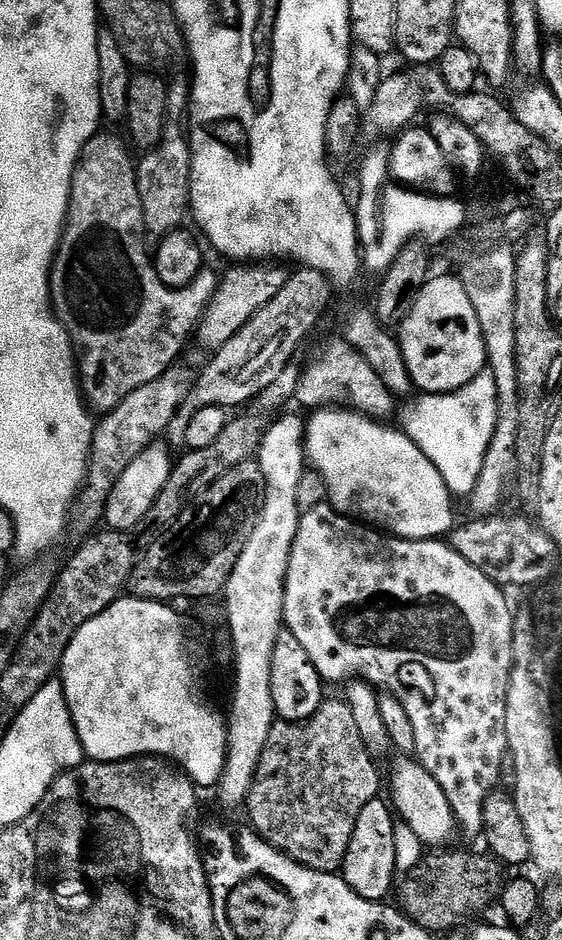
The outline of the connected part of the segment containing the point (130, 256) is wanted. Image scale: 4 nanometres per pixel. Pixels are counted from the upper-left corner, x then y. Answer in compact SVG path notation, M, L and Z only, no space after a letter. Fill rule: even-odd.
M97 134L85 145L80 163L75 165L72 174L68 218L60 233L60 244L52 257L52 306L75 347L82 353L78 360L82 390L91 407L100 414L114 411L126 394L154 382L177 363L176 355L183 350L184 339L194 332L208 307L204 296L211 300L218 292L212 287L213 276L204 276L204 280L196 284L196 292L188 292L184 286L170 286L164 292L168 284L157 272L150 248L148 252L144 245L146 229L142 198L138 194L136 164L134 156L132 160L128 153L129 145L125 144L116 136ZM175 290L180 296L172 296Z

